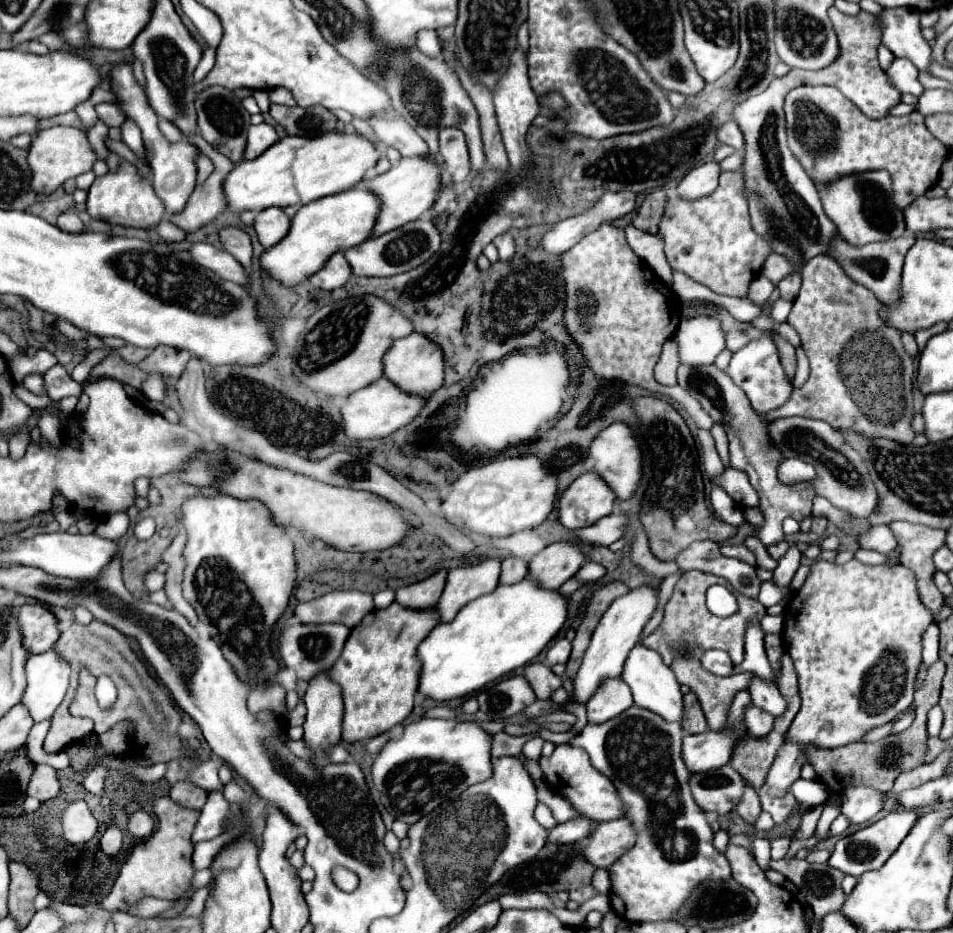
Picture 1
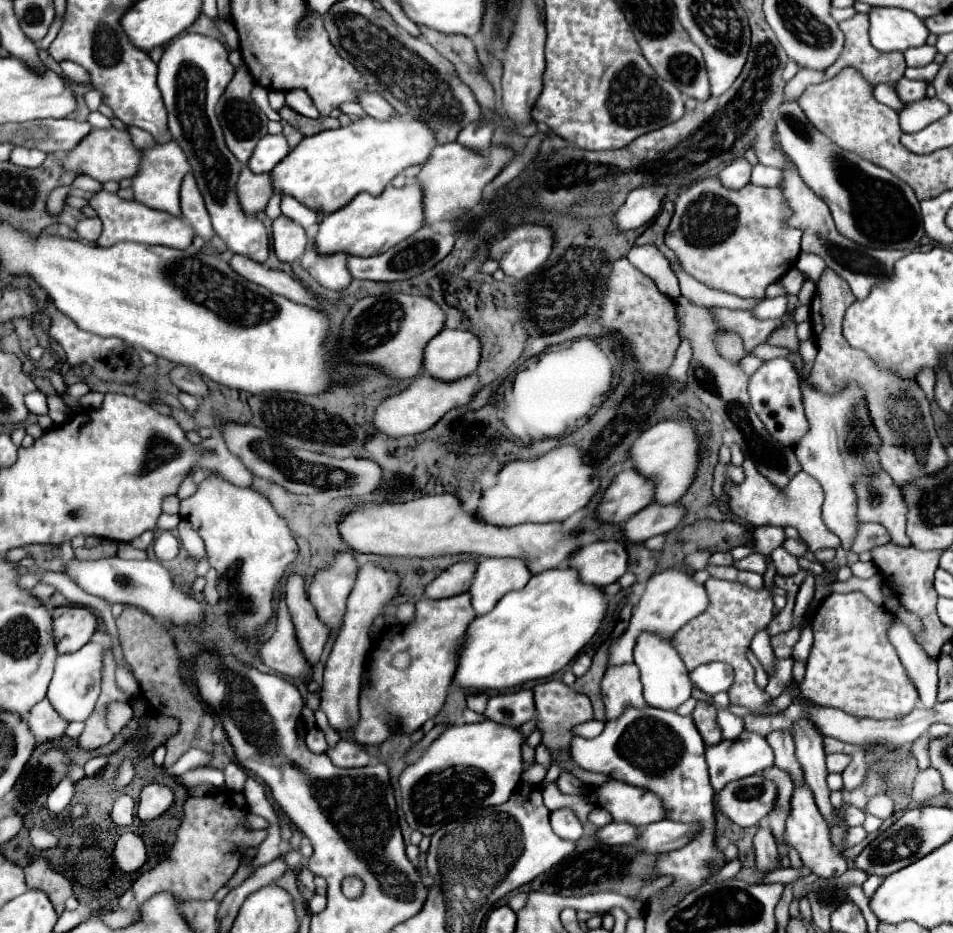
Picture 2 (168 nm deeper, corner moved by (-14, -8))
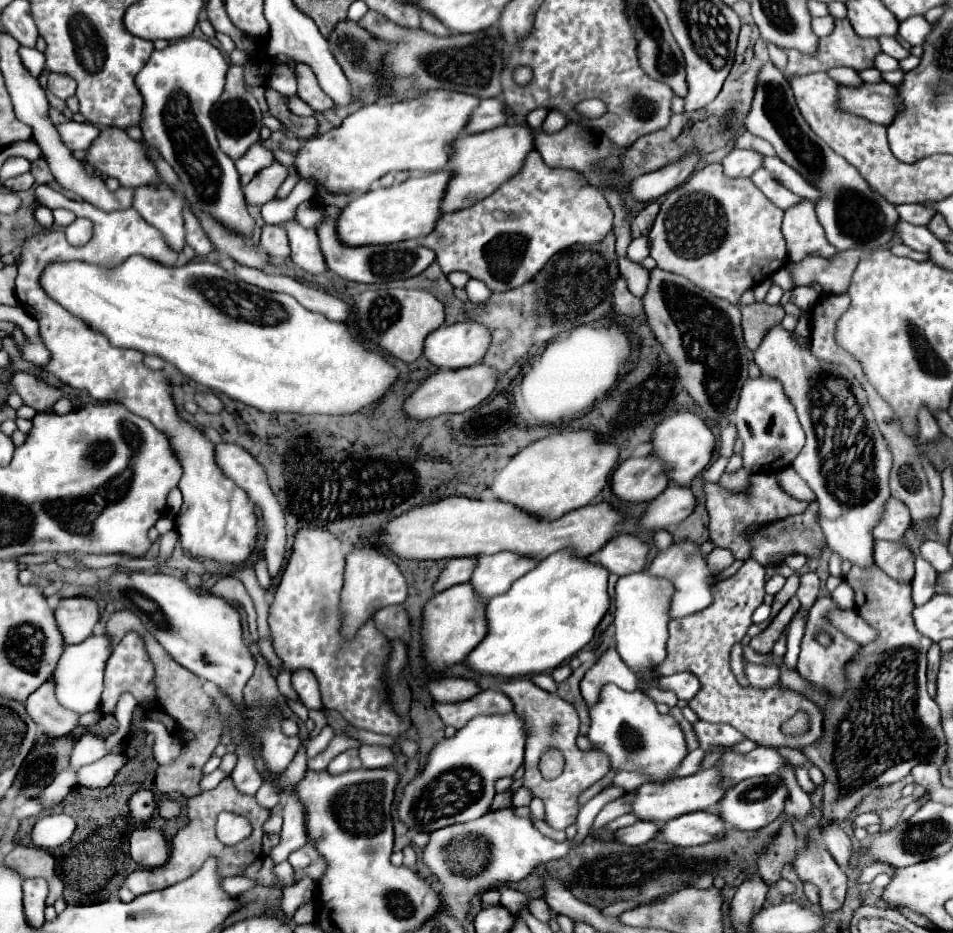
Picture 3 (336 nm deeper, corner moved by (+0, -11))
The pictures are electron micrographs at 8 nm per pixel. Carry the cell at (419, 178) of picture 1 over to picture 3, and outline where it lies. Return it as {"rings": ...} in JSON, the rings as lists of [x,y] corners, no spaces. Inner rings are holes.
{"rings":[[[504,124],[488,132],[460,136],[450,144],[450,182],[444,190],[440,212],[456,212],[462,208],[470,208],[478,200],[490,196],[502,182],[506,182],[514,172],[520,170],[526,154],[534,148],[534,138],[528,128],[516,124]]]}

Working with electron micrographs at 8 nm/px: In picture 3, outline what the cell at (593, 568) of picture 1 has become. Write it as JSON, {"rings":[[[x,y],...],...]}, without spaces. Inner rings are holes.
{"rings":[[[646,570],[638,574],[628,574],[618,578],[616,582],[616,652],[626,662],[626,666],[636,674],[640,684],[648,684],[644,694],[654,700],[668,704],[670,708],[676,706],[678,698],[674,692],[654,688],[652,684],[660,678],[654,668],[666,660],[666,640],[668,640],[668,616],[666,608],[670,604],[670,584],[666,580],[652,578]]]}

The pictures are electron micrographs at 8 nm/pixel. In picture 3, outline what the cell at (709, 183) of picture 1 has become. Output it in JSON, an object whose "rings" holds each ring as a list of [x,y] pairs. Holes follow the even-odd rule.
{"rings":[[[734,148],[724,160],[722,160],[722,168],[724,174],[728,178],[746,178],[752,176],[762,164],[762,156],[752,152],[752,150],[740,150]]]}

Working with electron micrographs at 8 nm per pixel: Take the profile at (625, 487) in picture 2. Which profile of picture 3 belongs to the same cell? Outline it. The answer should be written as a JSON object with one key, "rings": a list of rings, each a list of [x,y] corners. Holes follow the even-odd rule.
{"rings":[[[654,456],[628,458],[612,474],[612,492],[622,502],[650,502],[666,486],[668,480],[662,472],[662,462]]]}

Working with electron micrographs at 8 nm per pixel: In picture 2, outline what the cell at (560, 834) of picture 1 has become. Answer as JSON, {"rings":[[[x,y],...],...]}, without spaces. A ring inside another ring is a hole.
{"rings":[[[608,823],[606,827],[602,827],[598,833],[594,833],[594,837],[598,837],[600,841],[608,843],[608,845],[628,845],[632,841],[636,841],[640,835],[640,829],[628,823]]]}

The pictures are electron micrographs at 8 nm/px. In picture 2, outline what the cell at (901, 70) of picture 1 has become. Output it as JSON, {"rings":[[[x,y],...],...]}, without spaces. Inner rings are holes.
{"rings":[[[930,45],[912,47],[912,49],[906,49],[906,51],[904,51],[904,57],[906,57],[906,65],[908,65],[908,67],[928,65],[928,63],[932,63],[934,55],[936,55],[936,47],[930,47]]]}

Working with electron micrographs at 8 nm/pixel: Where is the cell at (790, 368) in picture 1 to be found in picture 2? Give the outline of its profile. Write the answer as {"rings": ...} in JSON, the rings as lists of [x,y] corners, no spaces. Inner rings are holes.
{"rings":[[[788,321],[784,323],[780,329],[774,329],[772,335],[766,339],[766,343],[770,345],[780,345],[780,347],[786,347],[786,349],[794,349],[798,351],[798,337],[796,337],[796,323],[794,321]]]}

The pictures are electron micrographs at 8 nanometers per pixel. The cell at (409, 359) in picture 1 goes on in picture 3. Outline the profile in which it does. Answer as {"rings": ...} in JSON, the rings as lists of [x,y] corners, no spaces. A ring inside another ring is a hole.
{"rings":[[[482,324],[440,326],[424,340],[426,360],[442,370],[474,366],[488,350],[488,332]]]}

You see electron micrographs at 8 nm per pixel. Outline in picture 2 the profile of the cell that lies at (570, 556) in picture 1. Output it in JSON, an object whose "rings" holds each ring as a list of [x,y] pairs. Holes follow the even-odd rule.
{"rings":[[[596,541],[580,547],[568,561],[580,573],[584,583],[610,585],[628,569],[628,553],[622,541]]]}

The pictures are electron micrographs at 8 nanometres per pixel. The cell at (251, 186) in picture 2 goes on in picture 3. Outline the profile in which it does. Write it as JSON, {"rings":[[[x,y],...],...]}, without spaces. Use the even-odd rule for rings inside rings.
{"rings":[[[274,162],[270,168],[264,168],[262,172],[258,172],[258,176],[254,176],[254,180],[250,180],[250,184],[246,184],[242,188],[246,204],[262,206],[268,200],[272,200],[278,186],[284,182],[286,176],[288,176],[288,170],[278,162]]]}

